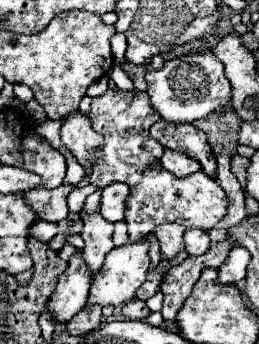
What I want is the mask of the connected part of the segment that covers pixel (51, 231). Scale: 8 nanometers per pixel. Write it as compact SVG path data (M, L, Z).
M36 220L34 226L30 228L30 236L36 238L36 240L40 240L40 242L50 242L52 236L58 234L58 230L60 230L60 226L54 224L54 222L42 222L42 220Z

